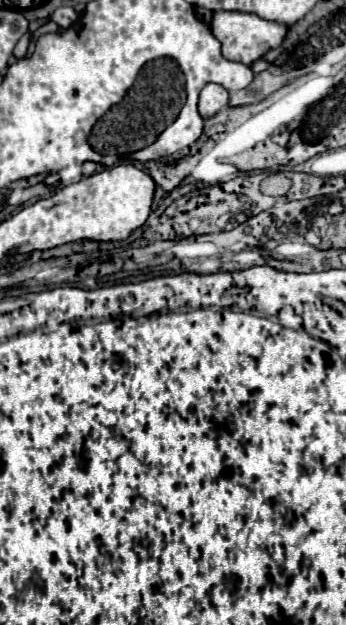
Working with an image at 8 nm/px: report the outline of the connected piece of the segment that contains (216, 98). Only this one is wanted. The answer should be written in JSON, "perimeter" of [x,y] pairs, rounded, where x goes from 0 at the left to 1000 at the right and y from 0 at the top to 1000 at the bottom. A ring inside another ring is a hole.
{"perimeter":[[[595,134],[578,147],[578,163],[572,163],[578,186],[590,186],[590,192],[613,189],[647,170],[659,170],[659,144],[642,141],[636,134]]]}

